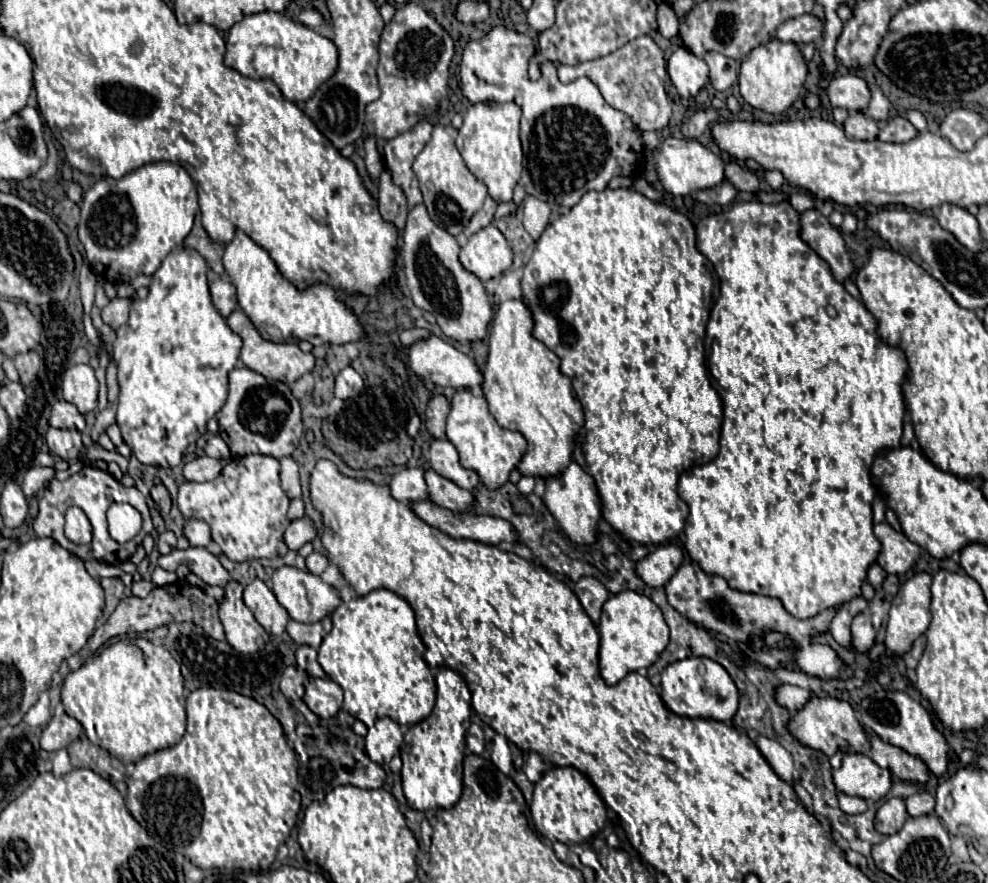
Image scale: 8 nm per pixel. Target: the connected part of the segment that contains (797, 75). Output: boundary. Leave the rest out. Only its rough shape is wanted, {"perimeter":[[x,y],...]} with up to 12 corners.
{"perimeter":[[769,40],[739,70],[743,100],[783,114],[801,96],[797,44]]}

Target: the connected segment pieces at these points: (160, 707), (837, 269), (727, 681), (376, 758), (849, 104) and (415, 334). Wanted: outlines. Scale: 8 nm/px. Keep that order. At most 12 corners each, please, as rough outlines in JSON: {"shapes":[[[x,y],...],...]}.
{"shapes":[[[119,640],[65,676],[65,712],[123,764],[185,734],[179,664]],[[819,210],[801,212],[801,240],[843,282],[853,274],[845,242]],[[685,658],[661,672],[677,716],[729,722],[739,702],[727,670]],[[379,718],[365,736],[373,762],[387,766],[403,744],[391,718]],[[837,74],[827,86],[831,106],[865,110],[869,88],[857,74]],[[409,328],[399,334],[403,346],[429,336],[425,328]]]}

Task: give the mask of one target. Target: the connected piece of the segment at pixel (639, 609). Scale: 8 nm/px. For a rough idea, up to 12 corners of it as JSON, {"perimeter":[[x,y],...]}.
{"perimeter":[[611,596],[599,622],[607,684],[649,668],[669,644],[661,610]]}

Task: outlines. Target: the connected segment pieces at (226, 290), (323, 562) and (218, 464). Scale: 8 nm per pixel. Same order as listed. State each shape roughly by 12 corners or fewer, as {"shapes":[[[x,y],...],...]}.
{"shapes":[[[225,280],[209,284],[213,306],[229,316],[237,306],[235,286]],[[313,552],[307,556],[307,568],[321,574],[329,564],[327,556]],[[201,456],[183,466],[187,480],[207,482],[233,458]]]}

